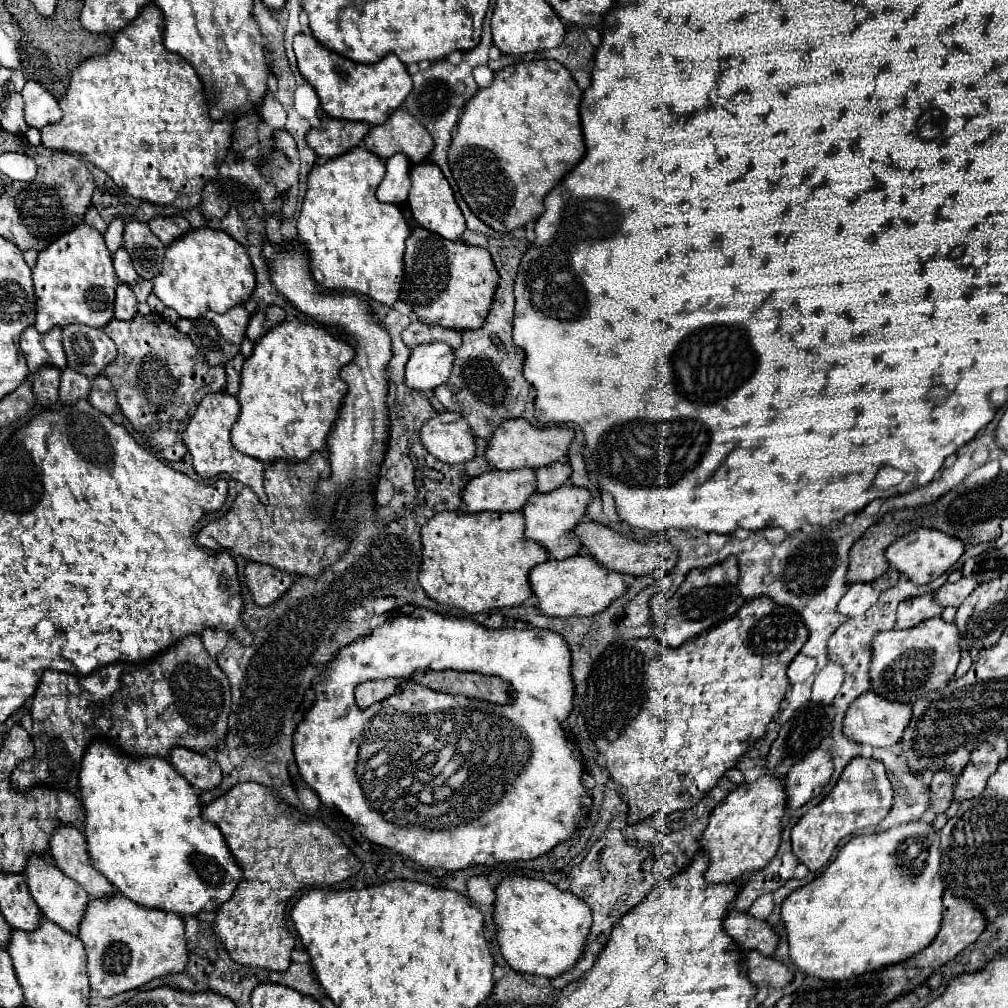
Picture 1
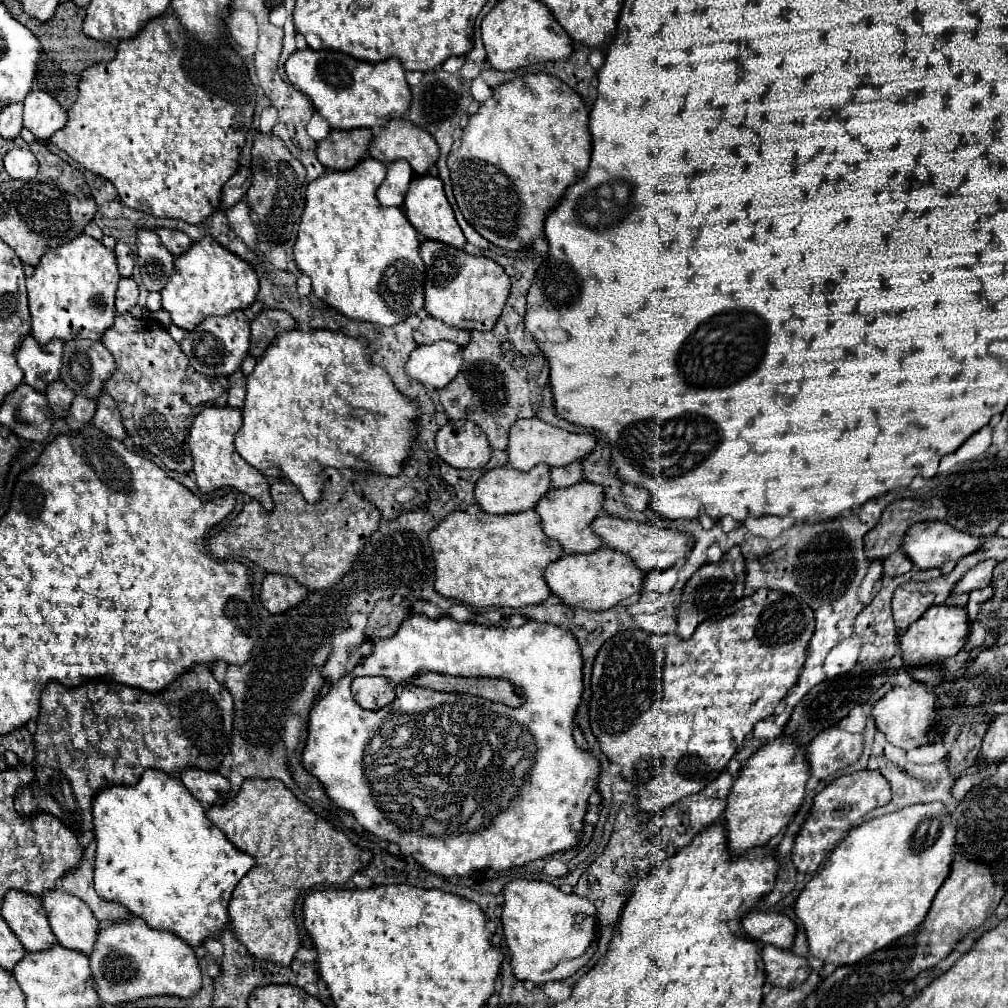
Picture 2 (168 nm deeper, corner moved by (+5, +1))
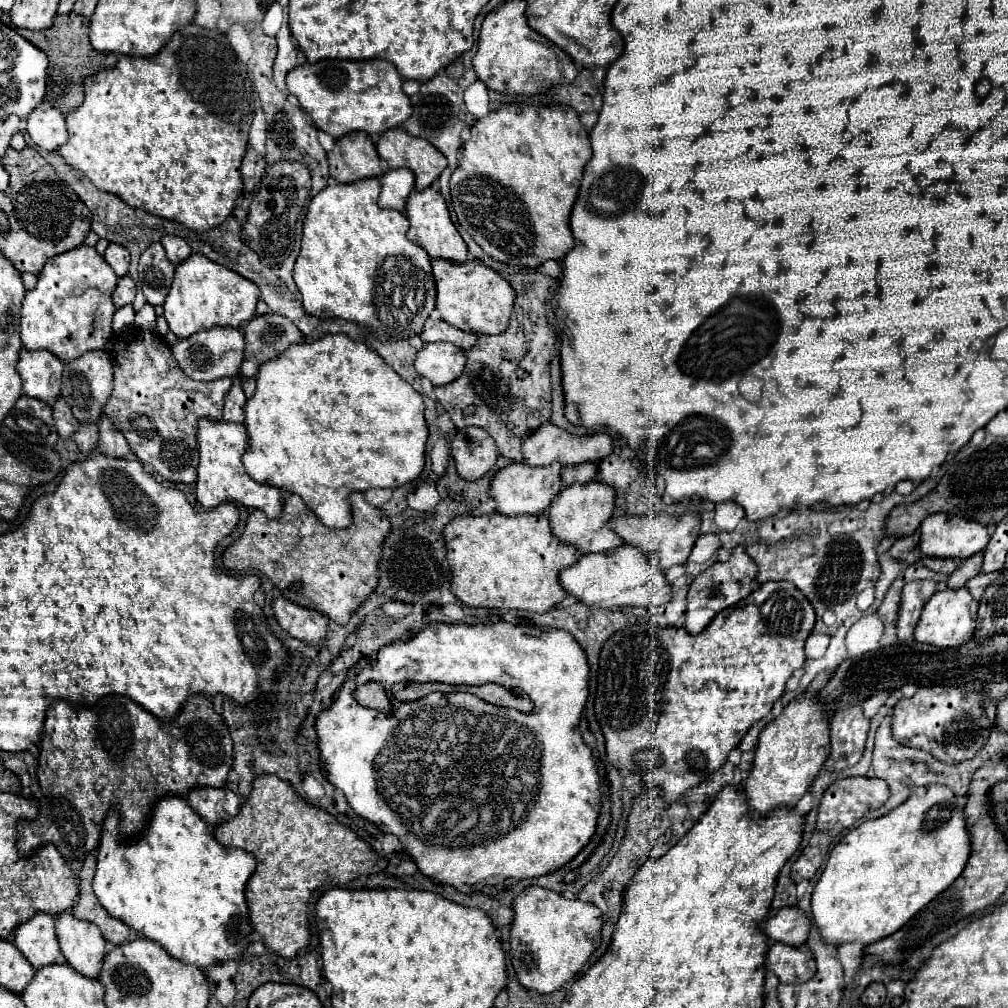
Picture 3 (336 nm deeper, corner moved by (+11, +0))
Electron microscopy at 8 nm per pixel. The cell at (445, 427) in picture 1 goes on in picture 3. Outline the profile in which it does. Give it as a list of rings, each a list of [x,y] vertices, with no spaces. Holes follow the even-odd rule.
[[[477,426],[459,430],[451,438],[451,456],[461,478],[477,480],[497,462],[497,446],[493,438]]]

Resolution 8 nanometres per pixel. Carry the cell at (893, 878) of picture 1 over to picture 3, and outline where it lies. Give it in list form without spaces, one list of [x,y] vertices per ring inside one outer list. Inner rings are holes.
[[[945,786],[917,788],[899,808],[889,814],[867,820],[849,830],[829,854],[825,870],[811,894],[813,924],[825,944],[863,944],[869,946],[883,940],[905,926],[925,904],[947,890],[963,872],[969,858],[969,838],[963,810],[955,802],[955,794]]]

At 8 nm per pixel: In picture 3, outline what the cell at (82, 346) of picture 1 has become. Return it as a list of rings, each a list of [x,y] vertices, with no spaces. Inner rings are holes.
[[[97,350],[97,352],[87,352],[75,360],[69,360],[67,364],[63,364],[63,380],[61,380],[61,396],[67,400],[67,404],[71,406],[73,414],[77,420],[85,422],[97,422],[97,418],[103,412],[103,404],[111,394],[113,388],[113,362],[111,362],[111,354],[105,350]]]

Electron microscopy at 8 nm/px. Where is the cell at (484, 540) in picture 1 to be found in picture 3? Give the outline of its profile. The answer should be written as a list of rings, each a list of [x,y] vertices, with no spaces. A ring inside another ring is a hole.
[[[545,514],[457,516],[447,524],[443,536],[451,568],[451,592],[465,606],[547,612],[567,596],[559,584],[559,570],[575,564],[577,554],[573,546],[551,536]]]

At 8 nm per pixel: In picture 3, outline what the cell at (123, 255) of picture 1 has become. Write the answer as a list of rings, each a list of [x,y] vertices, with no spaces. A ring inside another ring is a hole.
[[[109,244],[103,258],[107,260],[107,264],[115,270],[115,274],[119,278],[127,274],[127,268],[129,268],[129,252],[127,252],[127,248],[123,248],[119,244]]]

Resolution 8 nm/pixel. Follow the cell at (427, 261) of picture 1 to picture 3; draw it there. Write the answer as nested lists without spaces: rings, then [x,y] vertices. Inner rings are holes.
[[[433,260],[431,266],[437,284],[435,310],[447,324],[475,334],[501,334],[507,328],[515,290],[493,268],[485,266],[479,260],[467,260],[463,264]]]

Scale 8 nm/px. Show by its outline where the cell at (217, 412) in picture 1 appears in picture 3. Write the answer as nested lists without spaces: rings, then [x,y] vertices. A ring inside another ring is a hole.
[[[203,418],[197,424],[197,444],[199,444],[199,466],[197,466],[195,496],[203,508],[215,508],[221,502],[239,502],[251,510],[263,510],[267,518],[277,518],[281,514],[283,502],[281,490],[255,482],[241,464],[241,454],[247,448],[247,430],[243,424]]]

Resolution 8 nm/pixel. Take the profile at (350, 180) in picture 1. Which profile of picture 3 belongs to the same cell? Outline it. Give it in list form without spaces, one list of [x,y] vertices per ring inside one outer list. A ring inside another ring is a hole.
[[[365,178],[351,184],[331,184],[311,198],[303,222],[301,252],[295,262],[293,280],[303,296],[307,314],[321,318],[345,318],[371,326],[381,336],[389,334],[403,340],[419,334],[423,330],[423,322],[433,312],[435,280],[427,252],[423,252],[419,244],[407,240],[407,218],[397,210],[383,210],[377,206],[379,190],[379,178]]]

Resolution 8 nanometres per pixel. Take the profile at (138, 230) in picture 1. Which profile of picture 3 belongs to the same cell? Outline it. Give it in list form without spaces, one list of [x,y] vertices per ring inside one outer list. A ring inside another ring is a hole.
[[[151,244],[139,258],[139,284],[149,304],[163,304],[171,286],[175,266],[167,260],[163,246]]]

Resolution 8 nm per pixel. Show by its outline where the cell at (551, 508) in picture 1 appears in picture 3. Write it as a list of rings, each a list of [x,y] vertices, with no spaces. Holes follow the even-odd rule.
[[[587,482],[587,484],[573,484],[559,492],[559,496],[551,502],[551,506],[545,510],[553,536],[561,542],[567,542],[575,546],[579,552],[605,552],[621,546],[621,538],[607,526],[607,520],[611,518],[611,512],[615,508],[615,490],[601,482]]]

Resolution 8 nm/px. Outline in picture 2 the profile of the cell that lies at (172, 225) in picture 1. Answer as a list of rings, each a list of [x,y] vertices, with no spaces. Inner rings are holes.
[[[157,229],[157,235],[161,237],[161,243],[163,243],[175,257],[183,255],[183,253],[191,247],[191,243],[193,243],[185,233],[173,231],[173,229]]]

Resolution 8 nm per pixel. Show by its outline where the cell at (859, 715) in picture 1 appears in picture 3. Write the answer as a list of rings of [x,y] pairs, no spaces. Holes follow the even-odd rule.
[[[923,686],[911,698],[901,698],[891,712],[891,730],[899,744],[925,750],[947,764],[973,758],[987,740],[989,728],[991,722],[979,706],[979,694],[957,686]]]

